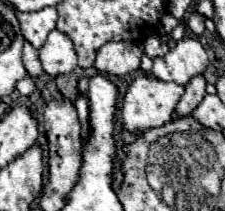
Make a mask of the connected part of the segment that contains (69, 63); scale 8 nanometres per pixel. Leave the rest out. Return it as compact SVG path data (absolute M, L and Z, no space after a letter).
M52 31L48 35L48 41L38 49L38 59L42 63L42 69L52 77L70 73L76 67L74 47L70 39L66 39L66 35L60 31Z

